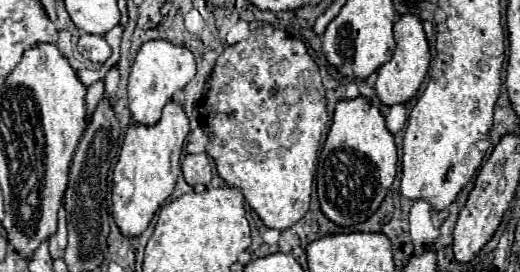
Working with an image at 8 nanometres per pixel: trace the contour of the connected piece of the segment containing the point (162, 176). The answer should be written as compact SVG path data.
M168 102L162 110L162 118L154 126L142 126L132 122L126 138L122 142L120 158L114 168L112 182L112 216L120 232L128 238L140 236L156 210L166 202L176 186L176 178L180 174L180 154L184 146L184 138L188 136L188 118L176 102Z

